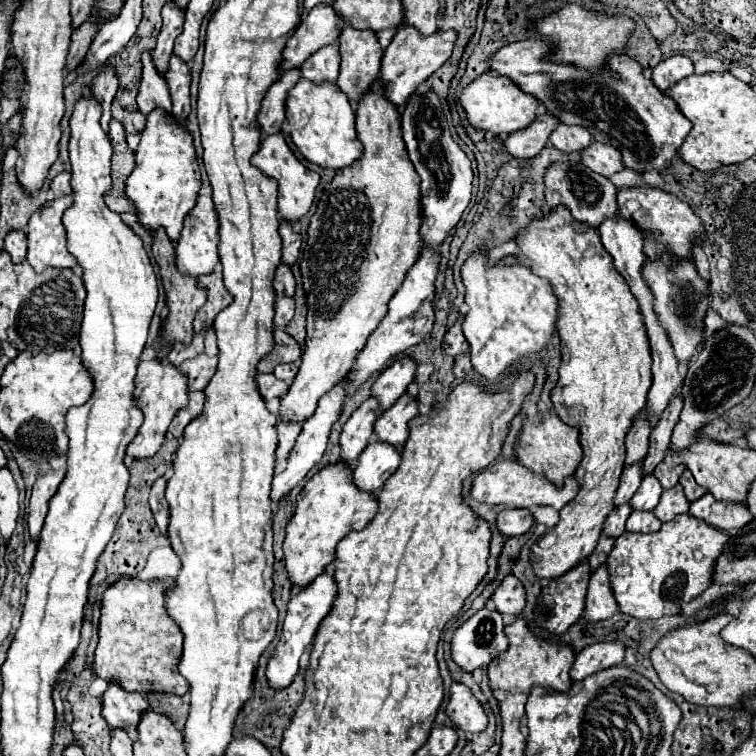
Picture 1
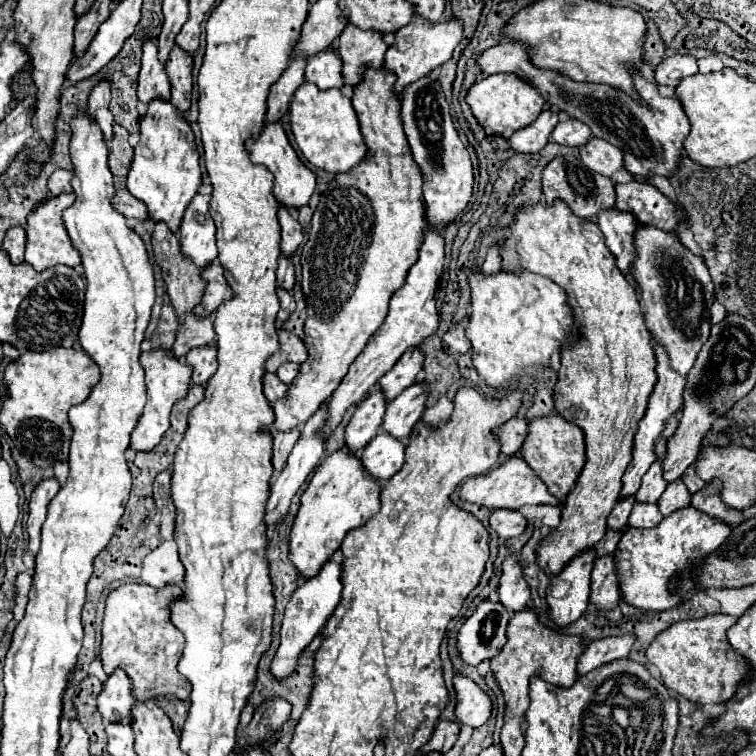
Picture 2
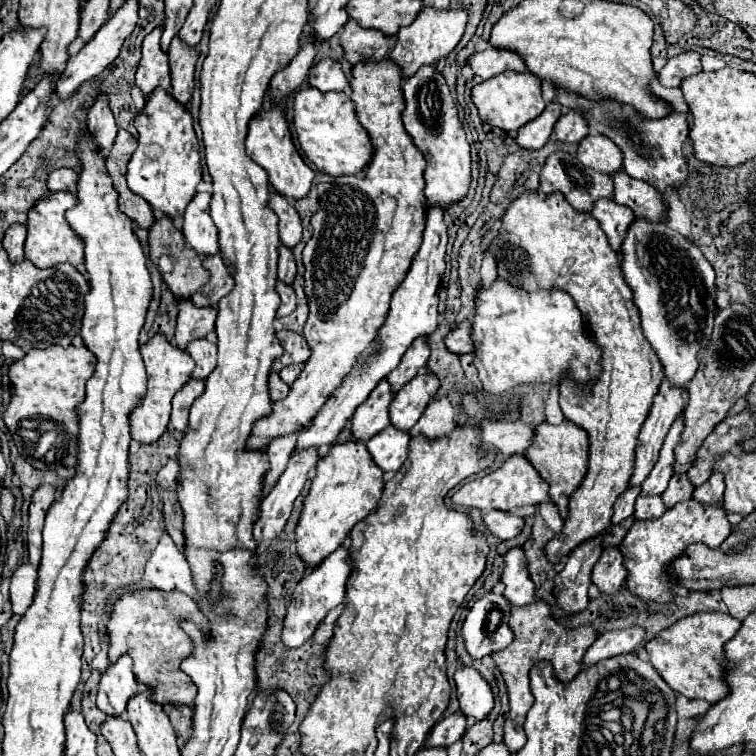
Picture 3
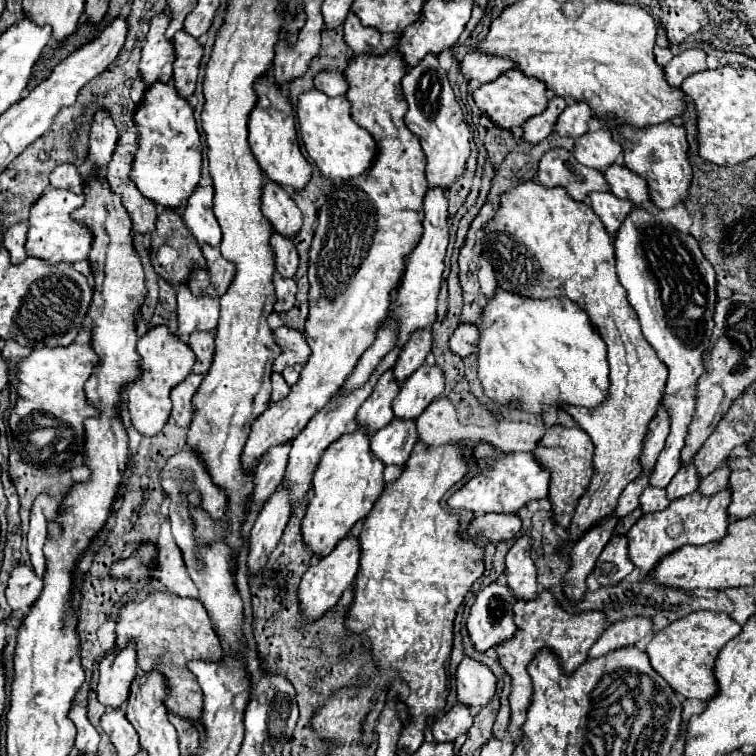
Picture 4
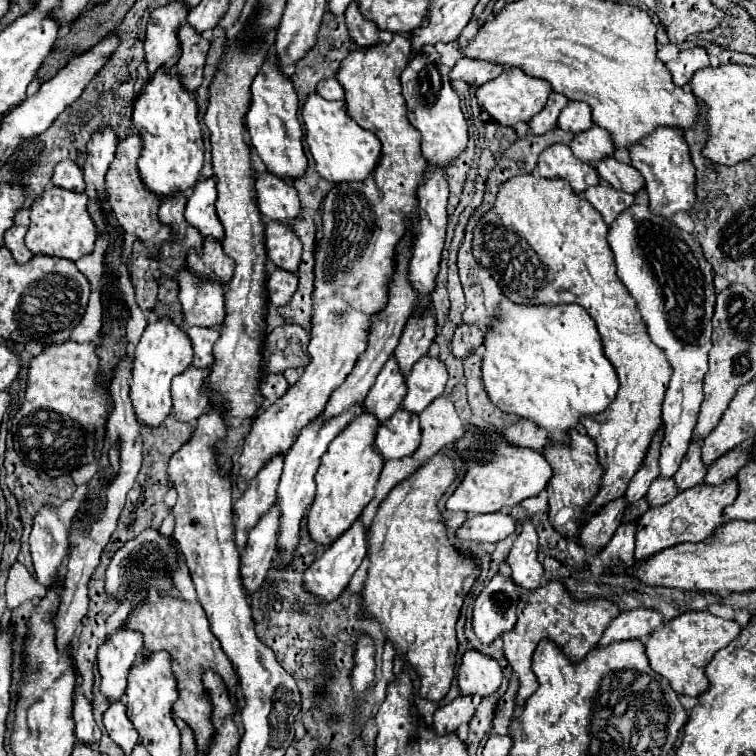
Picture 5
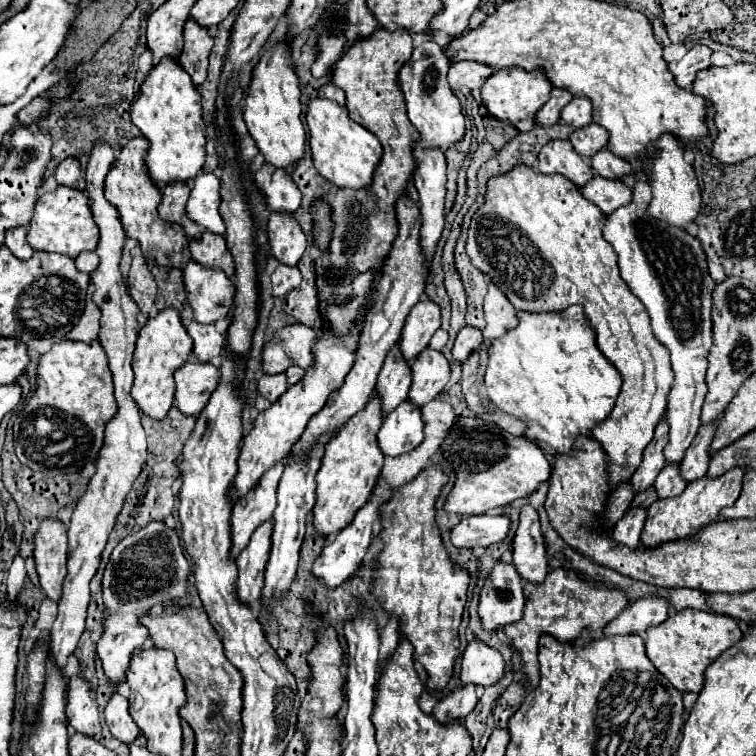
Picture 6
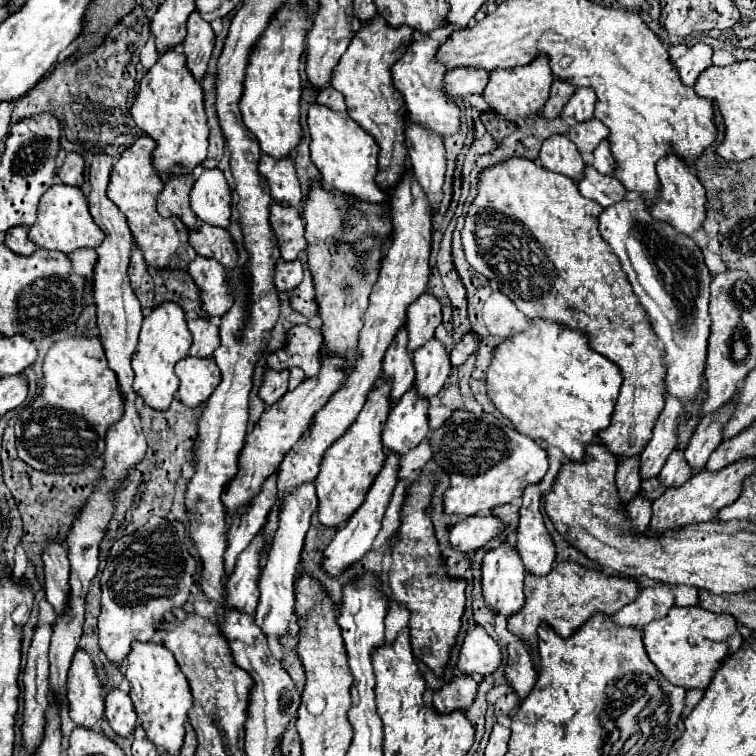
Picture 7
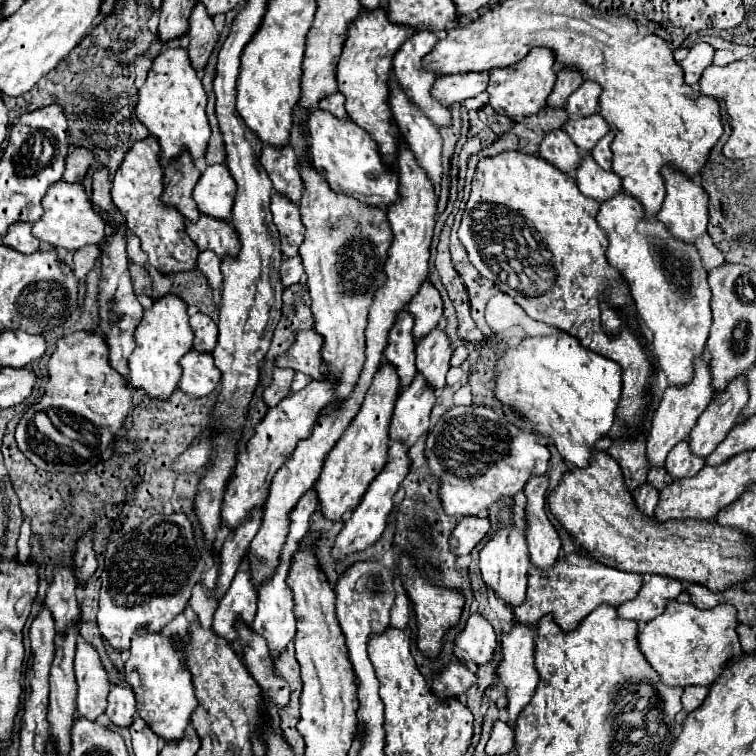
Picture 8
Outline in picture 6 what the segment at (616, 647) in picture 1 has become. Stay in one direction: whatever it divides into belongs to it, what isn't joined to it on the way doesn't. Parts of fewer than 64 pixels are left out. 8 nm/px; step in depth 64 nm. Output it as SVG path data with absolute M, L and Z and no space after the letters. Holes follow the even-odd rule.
M642 598L628 604L606 628L606 636L616 634L644 634L650 626L662 624L668 616L668 602L664 598Z

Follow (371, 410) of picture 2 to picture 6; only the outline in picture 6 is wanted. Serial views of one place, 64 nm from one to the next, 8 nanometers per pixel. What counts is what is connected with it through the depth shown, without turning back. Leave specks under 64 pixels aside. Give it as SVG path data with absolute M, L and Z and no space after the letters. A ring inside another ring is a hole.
M398 344L388 352L384 366L378 374L376 392L382 402L382 412L390 414L398 404L408 398L410 390L410 366L402 360Z

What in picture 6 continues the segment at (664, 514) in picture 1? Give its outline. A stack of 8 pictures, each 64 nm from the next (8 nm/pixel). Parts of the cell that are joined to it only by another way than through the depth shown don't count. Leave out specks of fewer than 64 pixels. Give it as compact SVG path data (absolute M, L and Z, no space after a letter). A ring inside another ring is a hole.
M716 424L700 426L694 442L686 450L686 456L684 456L682 464L680 464L680 476L682 476L684 482L694 482L694 480L700 480L700 478L706 476L708 462L710 462L708 444L712 440L714 428L716 428Z

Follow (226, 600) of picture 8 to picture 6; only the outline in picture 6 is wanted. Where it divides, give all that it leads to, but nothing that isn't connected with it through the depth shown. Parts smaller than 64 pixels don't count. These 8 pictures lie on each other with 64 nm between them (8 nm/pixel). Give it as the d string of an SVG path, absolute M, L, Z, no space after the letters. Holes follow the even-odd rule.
M266 520L266 524L260 524L252 534L250 544L236 560L238 562L238 582L236 582L238 598L248 606L258 604L258 598L264 588L264 570L270 556L272 530L274 530L272 520Z

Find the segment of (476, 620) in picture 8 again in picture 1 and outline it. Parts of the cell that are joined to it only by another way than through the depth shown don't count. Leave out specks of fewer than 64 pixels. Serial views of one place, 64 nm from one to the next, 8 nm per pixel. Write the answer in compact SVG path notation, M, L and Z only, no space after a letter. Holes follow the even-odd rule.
M452 684L450 686L450 700L446 706L446 714L452 720L452 724L464 732L478 734L488 726L488 718L484 714L482 704L472 696L470 688L464 684Z

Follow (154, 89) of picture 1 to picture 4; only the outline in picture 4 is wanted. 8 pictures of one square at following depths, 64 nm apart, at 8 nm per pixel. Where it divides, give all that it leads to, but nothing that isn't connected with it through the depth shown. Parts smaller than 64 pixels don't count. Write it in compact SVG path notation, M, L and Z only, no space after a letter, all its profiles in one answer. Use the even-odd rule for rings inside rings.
M166 14L154 16L150 22L150 32L142 46L142 60L138 64L138 70L146 88L150 88L156 82L168 84L172 80L174 46L164 36L166 24L170 24L170 18Z

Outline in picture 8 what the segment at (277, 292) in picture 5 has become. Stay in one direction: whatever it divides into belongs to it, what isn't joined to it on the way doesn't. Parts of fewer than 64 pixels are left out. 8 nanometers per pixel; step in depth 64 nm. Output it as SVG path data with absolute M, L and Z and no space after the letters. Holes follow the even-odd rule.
M294 256L294 258L286 258L282 260L282 266L280 266L280 278L282 278L282 286L292 286L292 284L298 284L300 278L304 274L304 266L302 266L302 258L300 256Z

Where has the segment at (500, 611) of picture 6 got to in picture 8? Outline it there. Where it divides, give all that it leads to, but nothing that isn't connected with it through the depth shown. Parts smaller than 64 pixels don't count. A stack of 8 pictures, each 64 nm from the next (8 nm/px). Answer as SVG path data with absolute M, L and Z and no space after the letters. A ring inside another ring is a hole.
M512 508L500 512L502 522L506 522L504 528L500 528L492 540L482 548L480 552L480 572L486 588L496 592L508 608L516 608L522 604L526 596L526 574L530 568L530 560L526 558L526 542L524 542L524 532L526 532L526 518L522 518L522 528L516 528L516 522L512 518Z

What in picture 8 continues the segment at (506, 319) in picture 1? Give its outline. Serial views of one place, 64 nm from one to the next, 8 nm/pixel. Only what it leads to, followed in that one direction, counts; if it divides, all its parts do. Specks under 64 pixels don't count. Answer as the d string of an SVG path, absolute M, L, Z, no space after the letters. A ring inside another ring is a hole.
M558 332L542 338L522 338L520 344L506 348L496 362L494 382L496 400L532 422L540 434L546 434L562 458L586 468L594 442L614 424L622 370L614 360L584 348L578 338Z

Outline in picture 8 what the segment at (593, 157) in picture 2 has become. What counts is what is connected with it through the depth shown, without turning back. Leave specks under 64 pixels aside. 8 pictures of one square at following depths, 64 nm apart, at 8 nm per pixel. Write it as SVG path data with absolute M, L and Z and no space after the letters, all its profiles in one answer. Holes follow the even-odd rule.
M594 114L594 116L586 116L582 120L568 120L564 130L568 132L568 136L572 138L572 142L580 148L580 150L592 150L596 146L596 142L606 136L610 132L608 124L602 120L602 116Z

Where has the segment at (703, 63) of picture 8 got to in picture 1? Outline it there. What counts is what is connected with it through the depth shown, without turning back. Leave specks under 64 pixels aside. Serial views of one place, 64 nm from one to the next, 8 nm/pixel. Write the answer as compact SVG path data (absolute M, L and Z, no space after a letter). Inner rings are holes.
M670 56L652 68L652 82L656 88L666 90L690 74L694 74L694 66L690 58Z

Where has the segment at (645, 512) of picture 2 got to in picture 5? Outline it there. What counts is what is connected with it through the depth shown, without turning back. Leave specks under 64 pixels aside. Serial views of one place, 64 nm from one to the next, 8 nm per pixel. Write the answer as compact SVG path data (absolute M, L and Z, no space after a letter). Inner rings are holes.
M670 478L670 480L654 480L644 498L648 500L650 508L656 508L656 506L670 502L676 494L678 494L678 490L674 488L674 480Z

